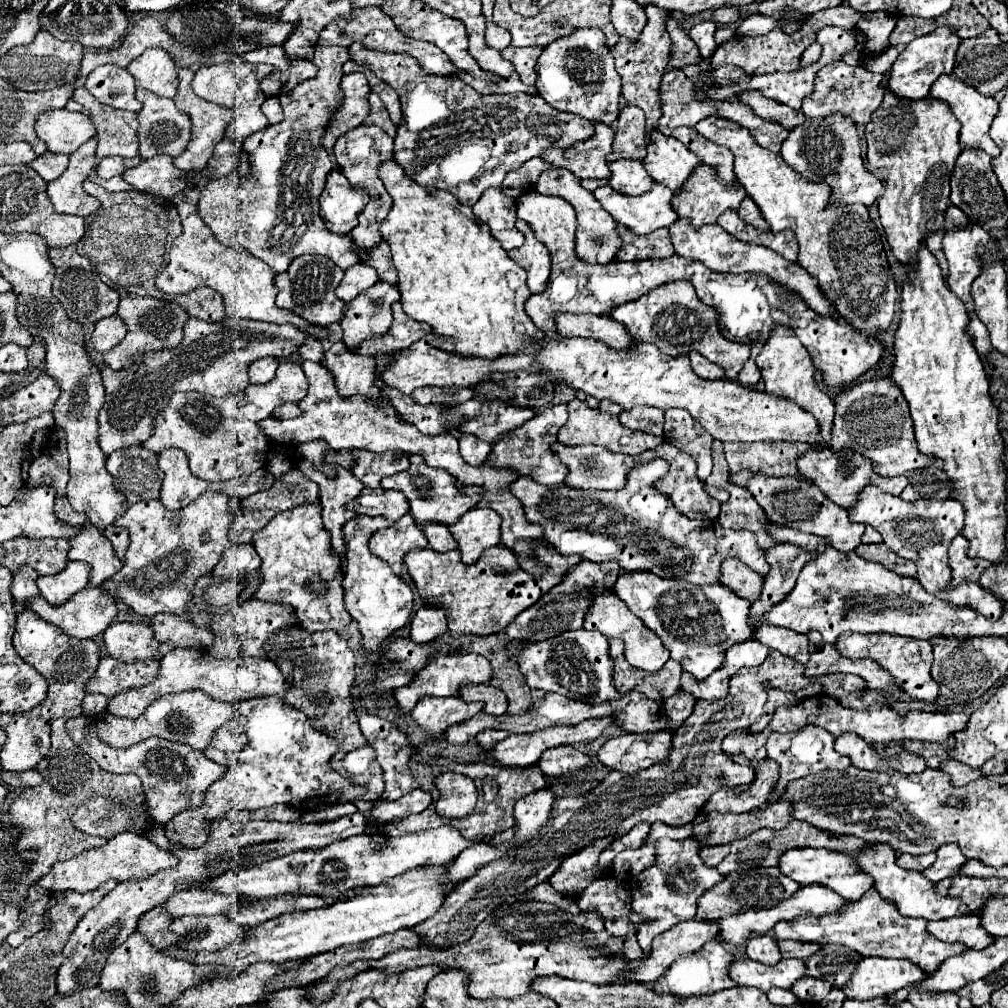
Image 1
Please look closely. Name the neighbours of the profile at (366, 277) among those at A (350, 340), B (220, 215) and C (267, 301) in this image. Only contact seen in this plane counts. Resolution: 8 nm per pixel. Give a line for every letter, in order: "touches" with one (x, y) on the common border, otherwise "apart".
A: touches (364, 290)
B: touches (353, 265)
C: apart

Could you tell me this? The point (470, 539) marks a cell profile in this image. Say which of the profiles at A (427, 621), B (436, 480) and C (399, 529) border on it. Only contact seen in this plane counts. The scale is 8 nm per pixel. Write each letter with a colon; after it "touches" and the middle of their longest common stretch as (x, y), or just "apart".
A: apart
B: touches (462, 515)
C: apart

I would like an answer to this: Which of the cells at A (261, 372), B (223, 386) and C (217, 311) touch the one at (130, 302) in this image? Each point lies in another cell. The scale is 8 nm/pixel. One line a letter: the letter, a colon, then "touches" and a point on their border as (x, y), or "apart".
A: apart
B: touches (154, 352)
C: touches (182, 306)

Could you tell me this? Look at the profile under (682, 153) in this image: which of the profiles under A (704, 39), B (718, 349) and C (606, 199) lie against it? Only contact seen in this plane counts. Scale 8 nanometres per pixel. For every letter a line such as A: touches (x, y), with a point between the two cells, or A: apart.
A: apart
B: apart
C: touches (667, 186)

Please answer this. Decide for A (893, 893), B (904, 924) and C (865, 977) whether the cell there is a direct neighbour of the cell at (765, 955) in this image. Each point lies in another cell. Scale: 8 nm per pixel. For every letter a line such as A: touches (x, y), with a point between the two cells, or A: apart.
A: apart
B: touches (774, 936)
C: apart

